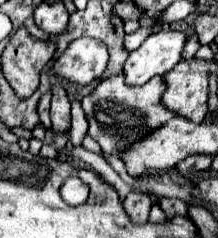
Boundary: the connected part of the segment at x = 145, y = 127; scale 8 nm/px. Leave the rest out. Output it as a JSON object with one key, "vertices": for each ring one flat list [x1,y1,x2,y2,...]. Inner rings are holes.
{"vertices":[[110,76,98,84,98,88,82,98,82,108,90,124,88,134,102,146,104,154,120,156,134,142,150,136,156,128,164,126,168,120,178,116,162,104,166,92,166,82,162,76,148,80,142,86,128,86,124,76]]}

